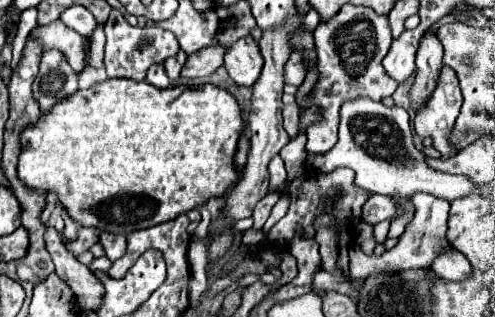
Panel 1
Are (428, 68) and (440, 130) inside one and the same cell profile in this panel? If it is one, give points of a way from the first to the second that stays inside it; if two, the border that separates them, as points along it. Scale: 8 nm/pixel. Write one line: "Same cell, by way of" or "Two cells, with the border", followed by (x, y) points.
Two cells, with the border (415, 111), (418, 110), (427, 101), (427, 98), (432, 94), (432, 91), (436, 86), (436, 81), (440, 69), (443, 67), (443, 65)

